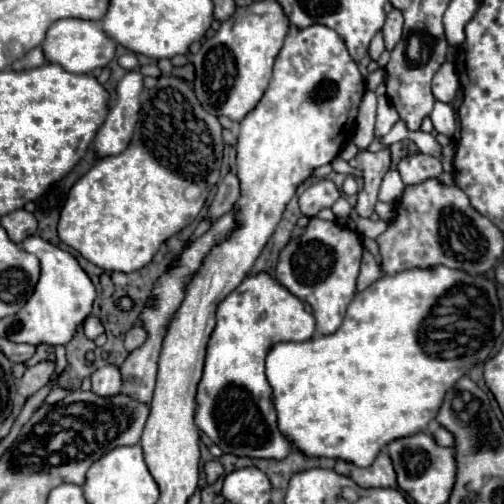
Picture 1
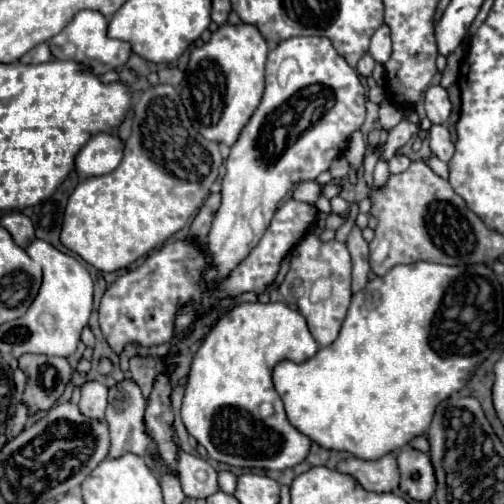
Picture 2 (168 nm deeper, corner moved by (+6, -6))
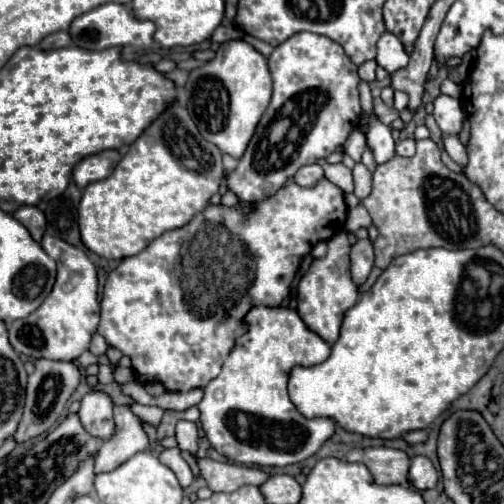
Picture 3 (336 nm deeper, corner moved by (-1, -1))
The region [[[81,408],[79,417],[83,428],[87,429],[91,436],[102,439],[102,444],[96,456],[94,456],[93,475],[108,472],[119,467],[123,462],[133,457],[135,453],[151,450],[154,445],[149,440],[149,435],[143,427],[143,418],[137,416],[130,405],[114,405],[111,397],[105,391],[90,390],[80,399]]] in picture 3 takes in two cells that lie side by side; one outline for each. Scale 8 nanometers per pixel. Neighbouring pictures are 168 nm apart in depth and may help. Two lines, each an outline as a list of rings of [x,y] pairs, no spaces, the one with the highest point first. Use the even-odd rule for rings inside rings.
[[[90,390],[80,399],[79,417],[91,436],[106,441],[114,433],[114,404],[105,391]]]
[[[129,404],[114,405],[114,433],[111,438],[102,441],[94,456],[93,475],[111,471],[135,453],[153,449],[143,422],[143,418],[137,416]]]

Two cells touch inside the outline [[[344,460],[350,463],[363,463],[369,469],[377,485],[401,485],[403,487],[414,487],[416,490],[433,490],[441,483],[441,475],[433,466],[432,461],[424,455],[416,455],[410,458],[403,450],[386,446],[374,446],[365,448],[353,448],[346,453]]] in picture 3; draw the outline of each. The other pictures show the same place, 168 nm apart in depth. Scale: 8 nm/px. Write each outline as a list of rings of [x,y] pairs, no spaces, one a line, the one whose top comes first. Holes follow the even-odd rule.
[[[386,446],[353,448],[346,453],[344,460],[367,466],[377,485],[396,484],[410,487],[410,457],[403,450]]]
[[[416,455],[410,458],[410,467],[408,470],[408,481],[410,487],[416,490],[433,490],[441,483],[441,475],[433,466],[432,461],[424,455]]]

